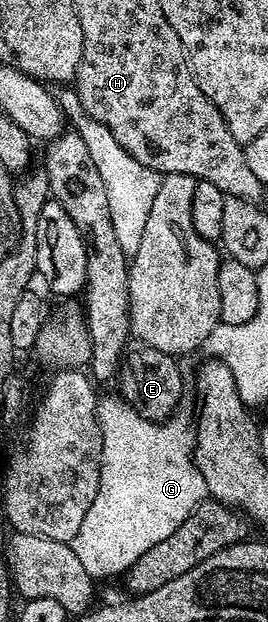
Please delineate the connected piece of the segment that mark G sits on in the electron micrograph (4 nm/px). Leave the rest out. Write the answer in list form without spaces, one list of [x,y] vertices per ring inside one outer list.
[[[102,395],[97,401],[97,421],[99,422],[99,430],[103,438],[99,490],[95,494],[95,502],[91,502],[91,510],[87,510],[87,514],[83,518],[83,526],[79,526],[79,534],[75,534],[75,538],[71,541],[73,549],[75,550],[75,555],[79,557],[79,562],[83,562],[83,570],[87,570],[87,574],[94,578],[111,576],[115,572],[121,572],[121,574],[128,573],[129,567],[131,567],[143,553],[147,550],[151,550],[151,546],[163,542],[163,538],[175,534],[177,527],[179,527],[180,524],[207,498],[203,474],[199,474],[199,470],[193,462],[193,446],[195,443],[194,425],[192,423],[185,424],[184,418],[177,415],[166,419],[164,422],[148,420],[138,414],[130,404],[126,404],[124,400],[118,398],[116,395],[113,396]]]

